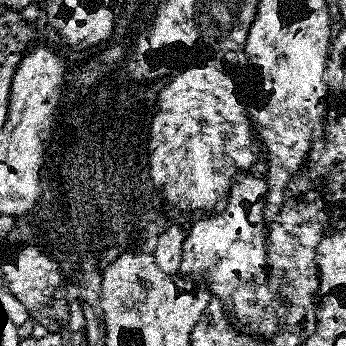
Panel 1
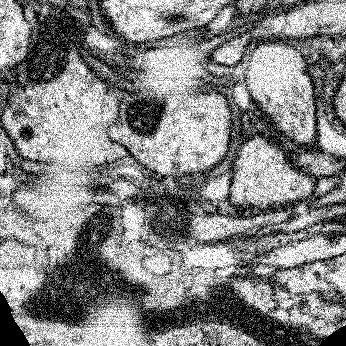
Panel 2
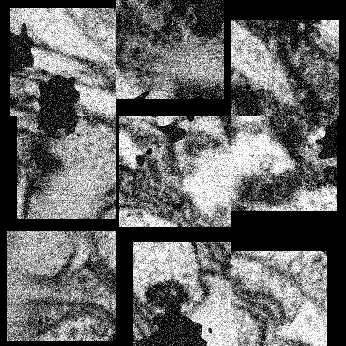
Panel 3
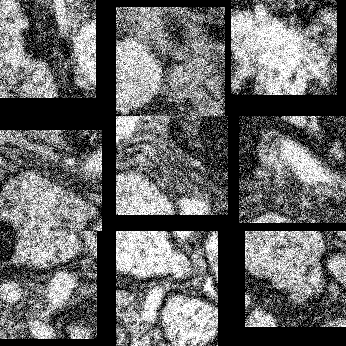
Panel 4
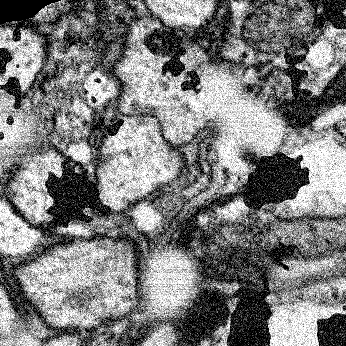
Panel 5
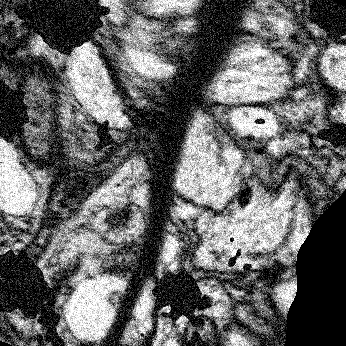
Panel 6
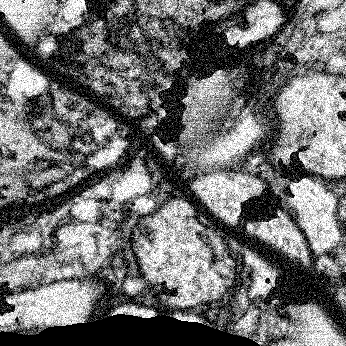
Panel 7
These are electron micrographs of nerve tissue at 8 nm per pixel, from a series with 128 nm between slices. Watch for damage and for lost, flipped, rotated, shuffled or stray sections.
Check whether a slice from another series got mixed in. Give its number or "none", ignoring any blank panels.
1

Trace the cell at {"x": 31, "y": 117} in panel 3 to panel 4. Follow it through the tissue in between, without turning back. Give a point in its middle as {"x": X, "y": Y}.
{"x": 345, "y": 268}

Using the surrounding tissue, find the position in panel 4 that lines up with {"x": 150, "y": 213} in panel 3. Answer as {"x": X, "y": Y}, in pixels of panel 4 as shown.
{"x": 165, "y": 186}

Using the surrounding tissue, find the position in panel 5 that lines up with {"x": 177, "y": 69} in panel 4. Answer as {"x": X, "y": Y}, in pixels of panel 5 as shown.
{"x": 312, "y": 225}

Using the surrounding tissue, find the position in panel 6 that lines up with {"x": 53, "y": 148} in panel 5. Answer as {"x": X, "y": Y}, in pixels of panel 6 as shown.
{"x": 260, "y": 90}

